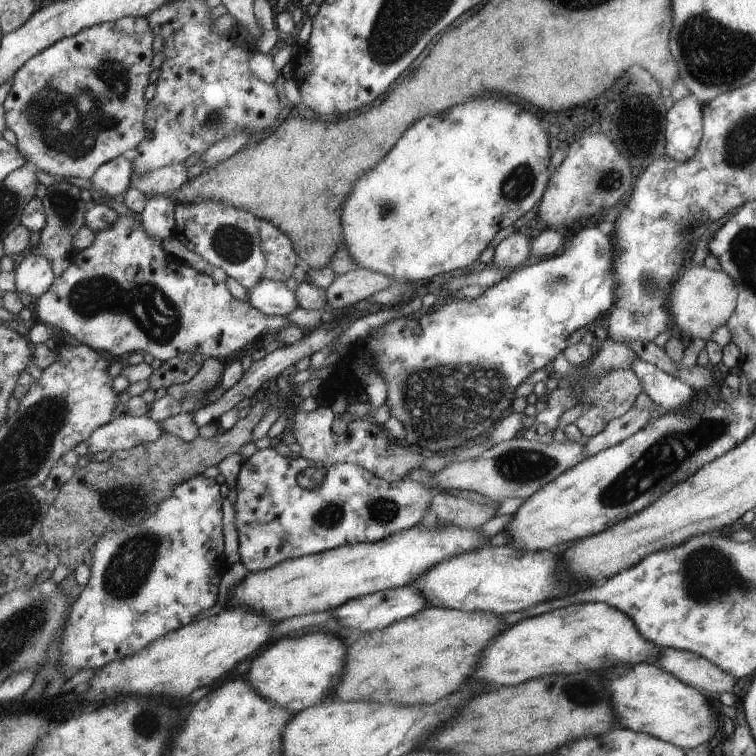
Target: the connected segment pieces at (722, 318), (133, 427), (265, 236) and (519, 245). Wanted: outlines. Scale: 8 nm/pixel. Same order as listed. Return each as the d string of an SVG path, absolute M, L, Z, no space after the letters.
M692 263L686 269L681 279L673 286L673 298L671 299L671 313L679 335L687 341L694 337L702 337L707 342L718 324L726 324L730 316L737 308L737 300L740 290L724 271L708 270L705 266L698 267Z
M124 413L102 425L102 428L97 428L89 436L87 453L128 450L139 444L154 442L163 432L157 420L146 415L133 417Z
M266 219L258 222L261 247L266 257L264 279L286 282L298 262L290 237Z
M514 231L496 247L493 264L504 272L522 264L531 255L531 241L524 233Z

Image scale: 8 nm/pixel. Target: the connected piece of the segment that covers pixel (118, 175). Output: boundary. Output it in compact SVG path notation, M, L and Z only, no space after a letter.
M123 153L98 168L91 181L98 192L119 198L130 188L133 173L132 154Z

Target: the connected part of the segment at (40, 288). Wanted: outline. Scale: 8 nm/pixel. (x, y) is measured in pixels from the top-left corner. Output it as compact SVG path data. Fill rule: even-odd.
M27 251L16 263L14 292L38 298L50 290L55 279L50 261Z

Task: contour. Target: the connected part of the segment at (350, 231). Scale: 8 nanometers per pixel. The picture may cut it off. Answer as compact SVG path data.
M476 98L464 104L458 104L450 110L444 110L434 116L424 116L401 135L399 142L394 146L394 152L382 159L374 167L374 172L366 171L362 180L354 186L354 196L350 196L350 204L346 204L343 210L342 224L345 244L358 267L366 267L373 271L381 272L386 276L401 278L406 282L416 280L430 280L444 272L460 270L470 266L477 258L483 258L483 252L490 245L491 240L505 227L513 224L518 218L524 216L534 204L541 200L545 194L546 180L550 180L550 172L546 170L550 166L550 150L548 150L548 134L544 132L538 116L530 114L528 110L520 108L518 104L512 104L508 100L494 100L494 98Z

